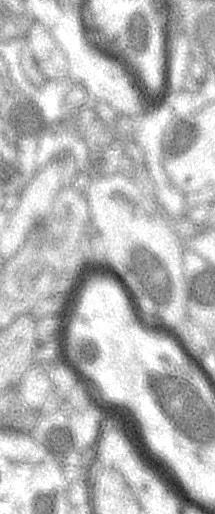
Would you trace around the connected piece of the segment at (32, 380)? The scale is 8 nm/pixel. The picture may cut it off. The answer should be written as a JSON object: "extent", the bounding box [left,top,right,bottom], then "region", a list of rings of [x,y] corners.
{"extent":[16,364,52,410],"region":[[[33,364],[23,375],[16,388],[26,405],[34,410],[40,410],[52,384],[48,373],[39,364]]]}

